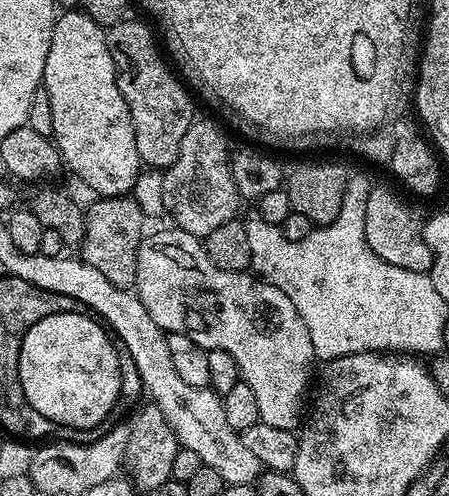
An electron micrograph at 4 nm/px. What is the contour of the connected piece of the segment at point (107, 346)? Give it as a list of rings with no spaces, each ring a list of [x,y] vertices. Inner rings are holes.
[[[81,312],[55,313],[41,317],[24,333],[19,350],[19,383],[29,405],[56,428],[102,428],[123,387],[119,355],[116,340],[98,318]]]

